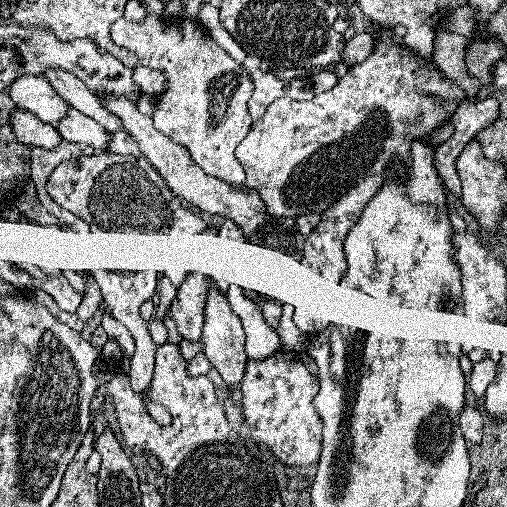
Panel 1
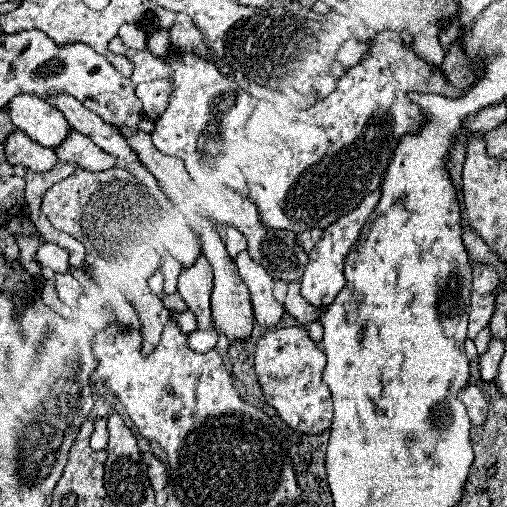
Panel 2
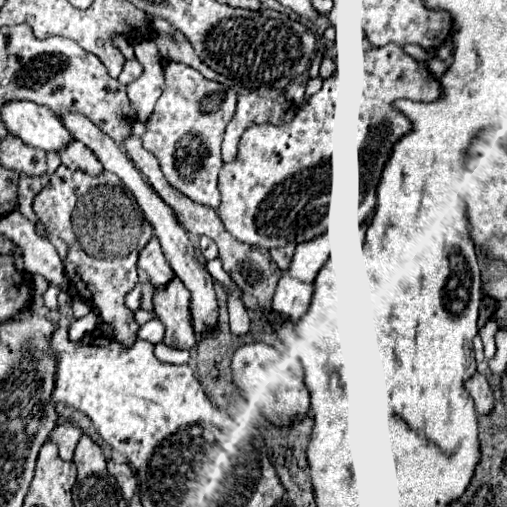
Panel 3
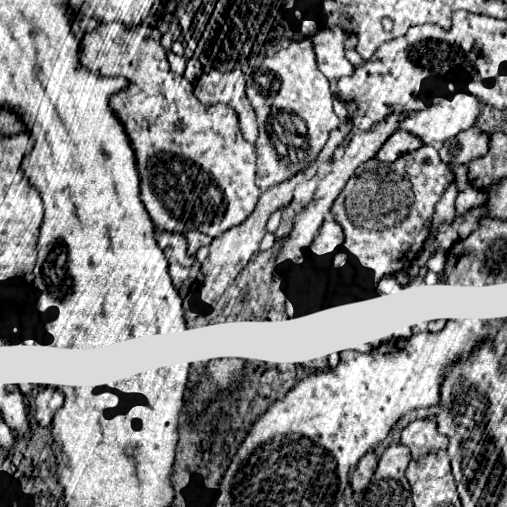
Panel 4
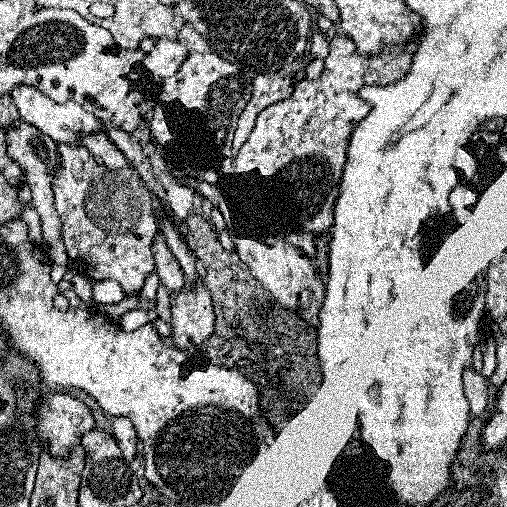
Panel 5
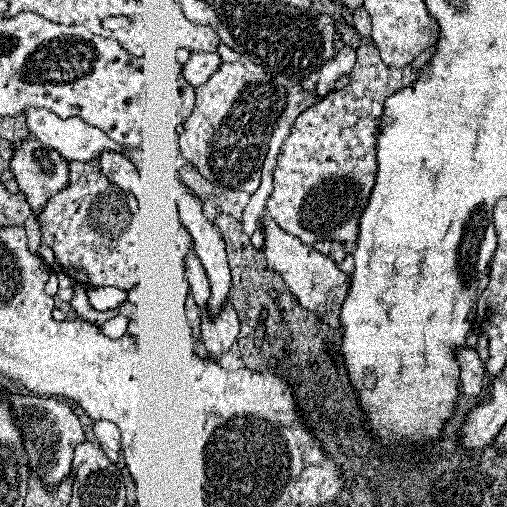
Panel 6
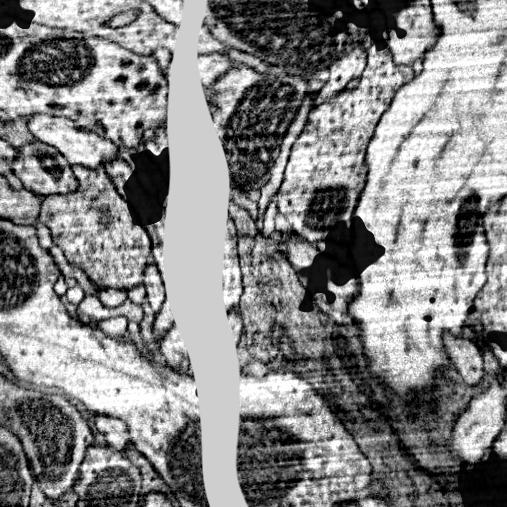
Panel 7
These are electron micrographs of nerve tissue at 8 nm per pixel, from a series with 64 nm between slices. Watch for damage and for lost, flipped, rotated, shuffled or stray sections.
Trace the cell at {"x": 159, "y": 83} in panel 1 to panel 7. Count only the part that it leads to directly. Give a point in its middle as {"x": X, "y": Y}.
{"x": 206, "y": 68}

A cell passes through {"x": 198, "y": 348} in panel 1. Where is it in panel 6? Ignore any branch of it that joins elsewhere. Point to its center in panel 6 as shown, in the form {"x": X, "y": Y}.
{"x": 115, "y": 329}

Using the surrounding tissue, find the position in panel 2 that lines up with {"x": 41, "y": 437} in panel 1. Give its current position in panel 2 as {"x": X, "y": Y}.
{"x": 47, "y": 416}

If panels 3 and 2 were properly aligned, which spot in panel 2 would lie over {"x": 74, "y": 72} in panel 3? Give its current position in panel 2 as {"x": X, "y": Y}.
{"x": 88, "y": 70}

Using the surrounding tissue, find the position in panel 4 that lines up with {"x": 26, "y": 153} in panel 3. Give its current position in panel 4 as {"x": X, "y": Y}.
{"x": 464, "y": 141}

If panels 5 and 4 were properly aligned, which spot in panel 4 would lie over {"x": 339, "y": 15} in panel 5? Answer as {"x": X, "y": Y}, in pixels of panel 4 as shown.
{"x": 155, "y": 5}

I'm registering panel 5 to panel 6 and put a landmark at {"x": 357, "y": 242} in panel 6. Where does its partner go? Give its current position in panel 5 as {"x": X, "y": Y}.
{"x": 328, "y": 234}

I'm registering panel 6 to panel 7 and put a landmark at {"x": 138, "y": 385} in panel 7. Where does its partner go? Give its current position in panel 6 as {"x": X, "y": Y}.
{"x": 127, "y": 385}

